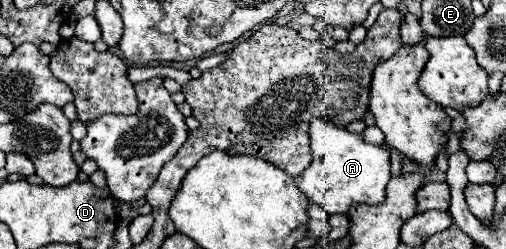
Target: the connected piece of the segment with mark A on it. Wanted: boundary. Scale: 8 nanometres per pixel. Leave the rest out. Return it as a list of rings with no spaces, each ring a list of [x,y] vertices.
[[[316,118],[310,124],[310,152],[312,164],[304,170],[298,178],[298,188],[316,204],[320,204],[330,216],[332,214],[346,214],[352,204],[366,202],[366,204],[380,204],[386,200],[386,184],[390,180],[390,148],[388,146],[374,146],[368,144],[362,134],[352,134],[344,126],[336,126],[330,120]]]

